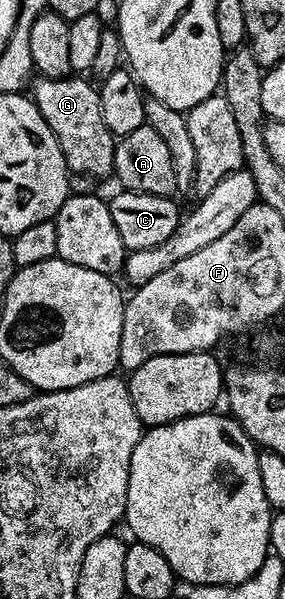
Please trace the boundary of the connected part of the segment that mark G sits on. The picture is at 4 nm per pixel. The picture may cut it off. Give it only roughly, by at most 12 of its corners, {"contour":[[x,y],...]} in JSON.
{"contour":[[37,75],[30,99],[69,173],[113,175],[117,137],[100,93]]}

